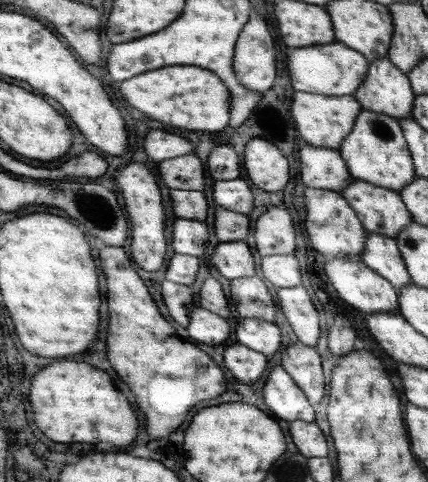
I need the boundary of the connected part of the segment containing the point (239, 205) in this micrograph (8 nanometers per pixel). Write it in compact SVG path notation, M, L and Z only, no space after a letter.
M242 179L232 181L216 181L212 185L212 199L222 207L233 213L248 216L252 211L252 193Z

